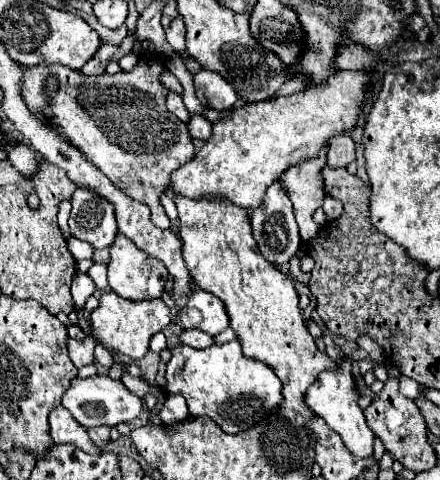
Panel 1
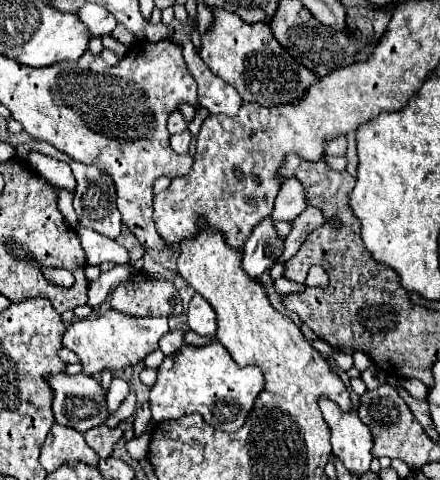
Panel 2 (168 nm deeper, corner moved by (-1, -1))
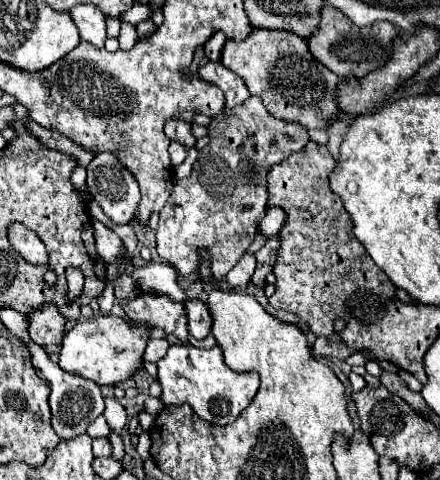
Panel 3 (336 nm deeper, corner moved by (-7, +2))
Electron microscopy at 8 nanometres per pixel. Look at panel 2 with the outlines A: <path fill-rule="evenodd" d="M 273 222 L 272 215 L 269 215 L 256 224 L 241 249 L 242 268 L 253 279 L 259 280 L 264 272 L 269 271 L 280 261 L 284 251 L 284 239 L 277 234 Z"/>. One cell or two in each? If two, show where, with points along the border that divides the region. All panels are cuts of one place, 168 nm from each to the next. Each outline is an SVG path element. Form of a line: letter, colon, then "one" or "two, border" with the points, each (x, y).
A: one

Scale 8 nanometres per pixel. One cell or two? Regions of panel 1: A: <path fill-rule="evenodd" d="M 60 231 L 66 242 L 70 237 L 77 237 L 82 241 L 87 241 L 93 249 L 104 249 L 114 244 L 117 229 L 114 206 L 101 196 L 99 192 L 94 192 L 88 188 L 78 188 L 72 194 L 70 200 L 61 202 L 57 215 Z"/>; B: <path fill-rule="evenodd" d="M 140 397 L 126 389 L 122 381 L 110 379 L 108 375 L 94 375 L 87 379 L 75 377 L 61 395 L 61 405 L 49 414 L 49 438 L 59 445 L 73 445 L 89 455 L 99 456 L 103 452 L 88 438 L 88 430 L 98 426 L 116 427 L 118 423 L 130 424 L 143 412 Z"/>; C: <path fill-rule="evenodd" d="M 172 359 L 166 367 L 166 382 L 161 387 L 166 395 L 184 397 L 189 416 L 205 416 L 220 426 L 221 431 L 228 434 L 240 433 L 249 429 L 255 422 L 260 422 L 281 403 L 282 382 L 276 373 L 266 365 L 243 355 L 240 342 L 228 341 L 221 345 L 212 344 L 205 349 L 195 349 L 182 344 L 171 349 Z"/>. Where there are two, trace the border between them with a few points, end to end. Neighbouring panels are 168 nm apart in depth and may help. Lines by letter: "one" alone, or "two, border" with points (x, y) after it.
A: two, border (69, 200), (68, 229), (73, 235)
B: two, border (60, 405), (73, 418), (87, 430)
C: one

